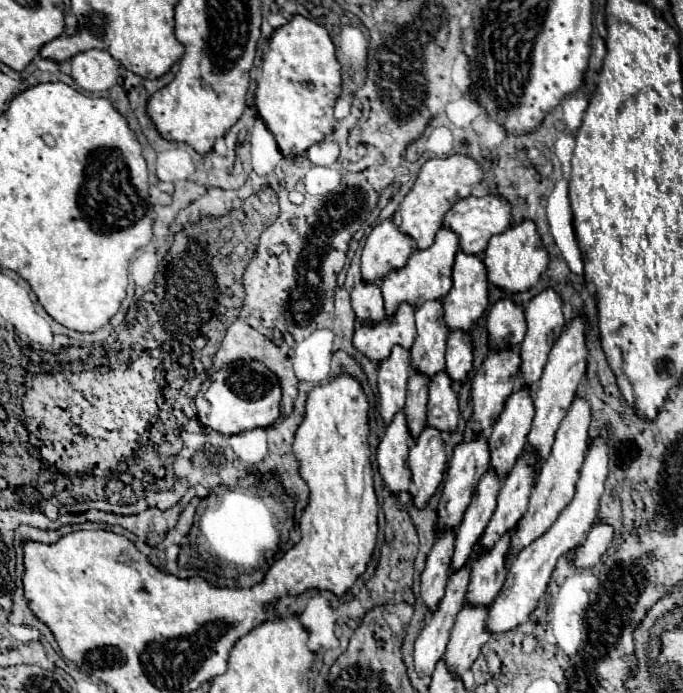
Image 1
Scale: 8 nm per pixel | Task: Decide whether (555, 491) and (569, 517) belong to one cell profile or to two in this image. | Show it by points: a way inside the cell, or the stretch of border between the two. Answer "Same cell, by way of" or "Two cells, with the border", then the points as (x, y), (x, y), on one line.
Two cells, with the border (536, 539), (544, 535), (551, 528), (551, 525), (555, 523), (557, 517), (561, 514), (561, 511), (573, 500), (581, 467), (584, 464)

